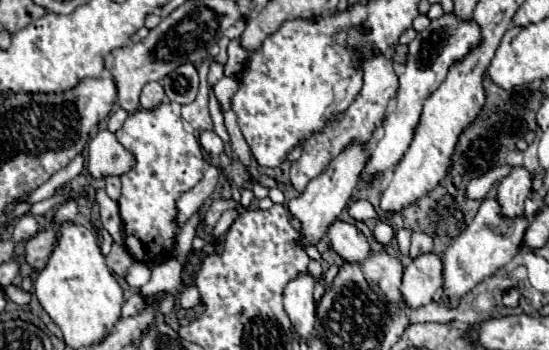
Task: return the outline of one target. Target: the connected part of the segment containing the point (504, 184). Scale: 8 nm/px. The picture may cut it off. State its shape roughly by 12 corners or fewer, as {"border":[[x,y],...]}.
{"border":[[514,166],[498,182],[496,200],[508,218],[524,214],[532,174]]}

